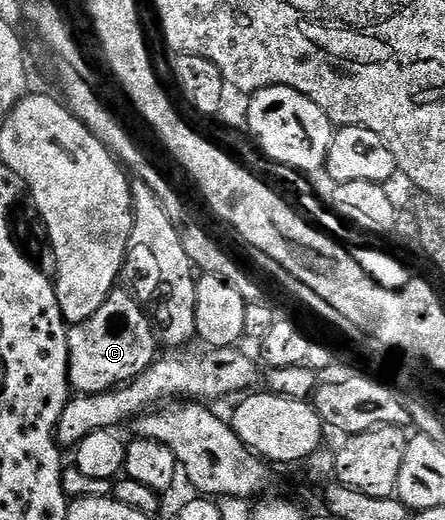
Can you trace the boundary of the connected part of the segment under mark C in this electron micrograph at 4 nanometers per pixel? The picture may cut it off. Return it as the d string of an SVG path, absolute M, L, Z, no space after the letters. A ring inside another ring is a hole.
M117 288L86 320L68 326L68 384L77 395L101 394L133 382L157 361L158 343L152 319L129 291Z

